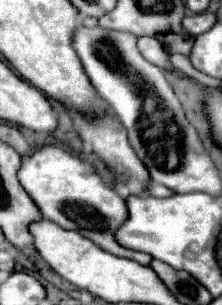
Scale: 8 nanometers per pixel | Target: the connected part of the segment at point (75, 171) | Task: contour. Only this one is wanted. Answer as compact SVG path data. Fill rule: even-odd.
M45 146L35 150L33 156L23 158L19 170L19 182L35 200L35 204L39 206L41 214L47 220L53 220L61 228L79 232L81 236L89 238L93 244L107 250L109 254L131 258L143 266L149 266L149 262L153 260L151 254L127 250L115 240L115 232L119 230L121 224L127 222L127 206L125 200L113 188L101 182L101 178L95 174L95 168L91 164L65 152L63 148Z

